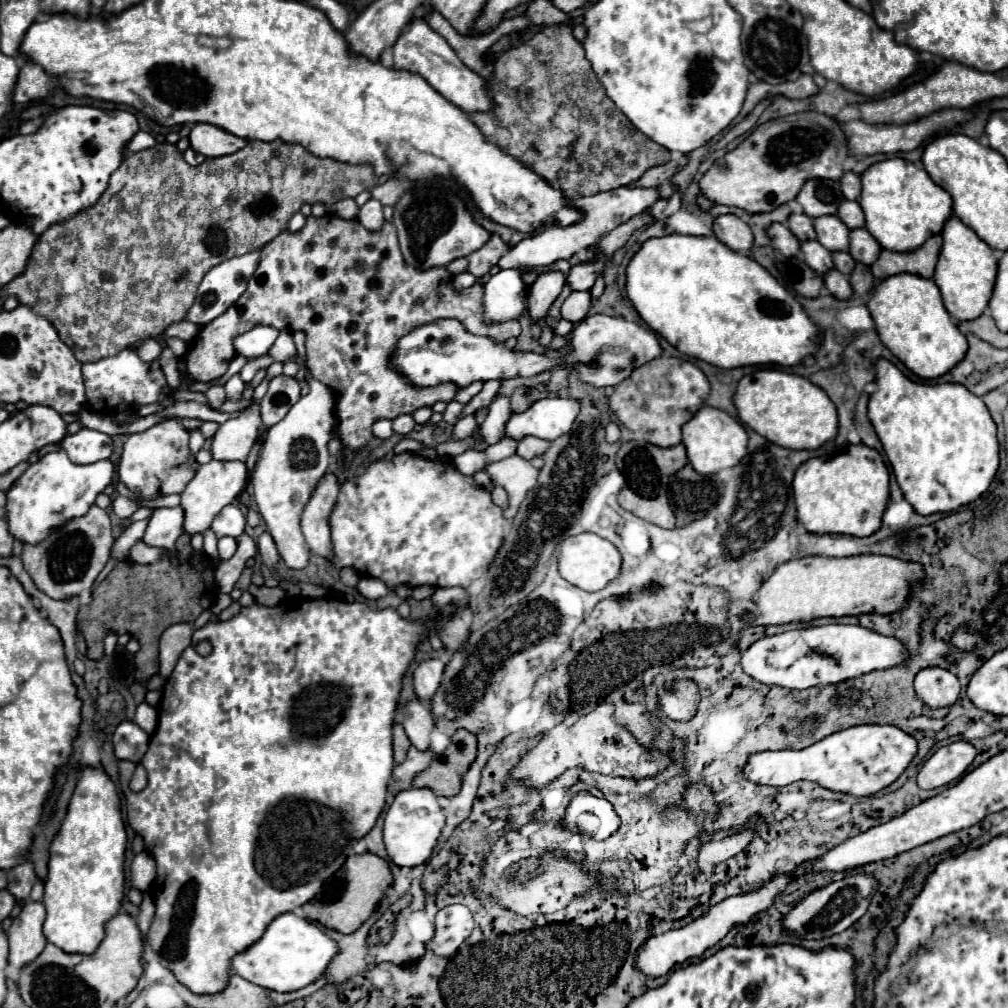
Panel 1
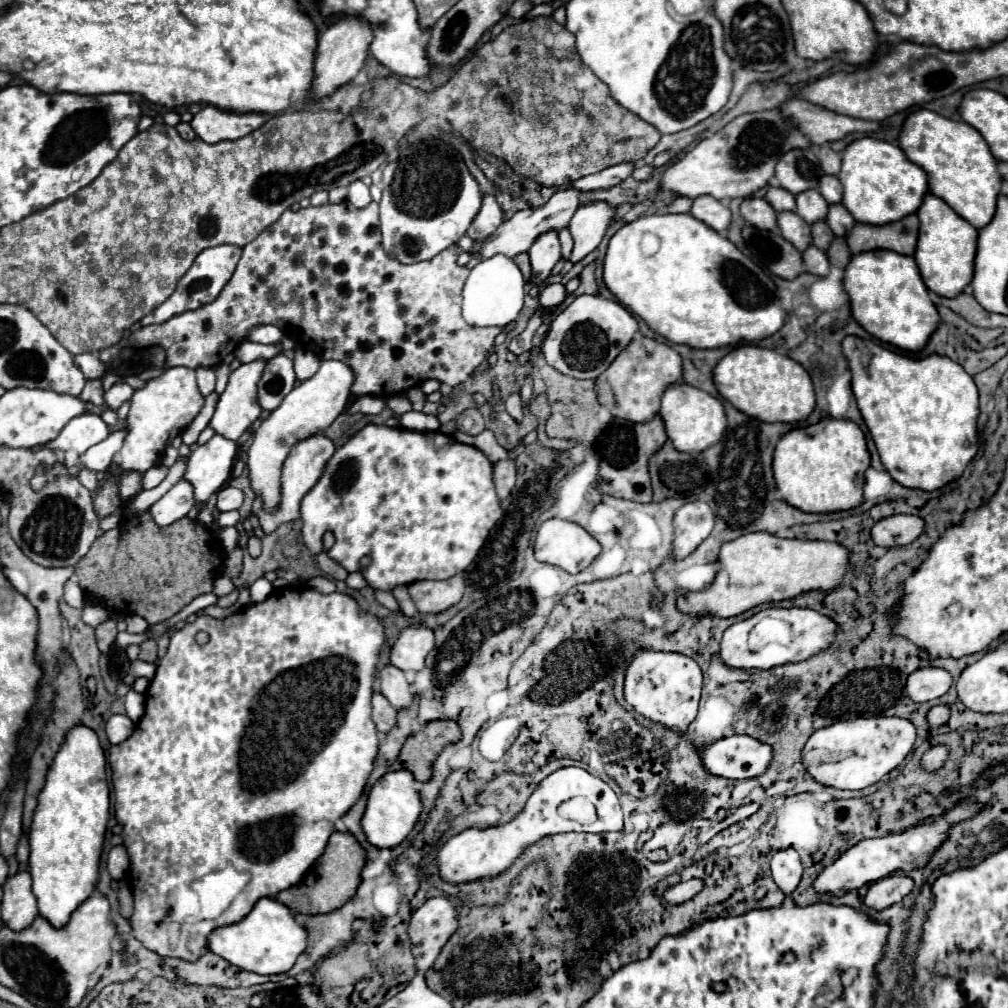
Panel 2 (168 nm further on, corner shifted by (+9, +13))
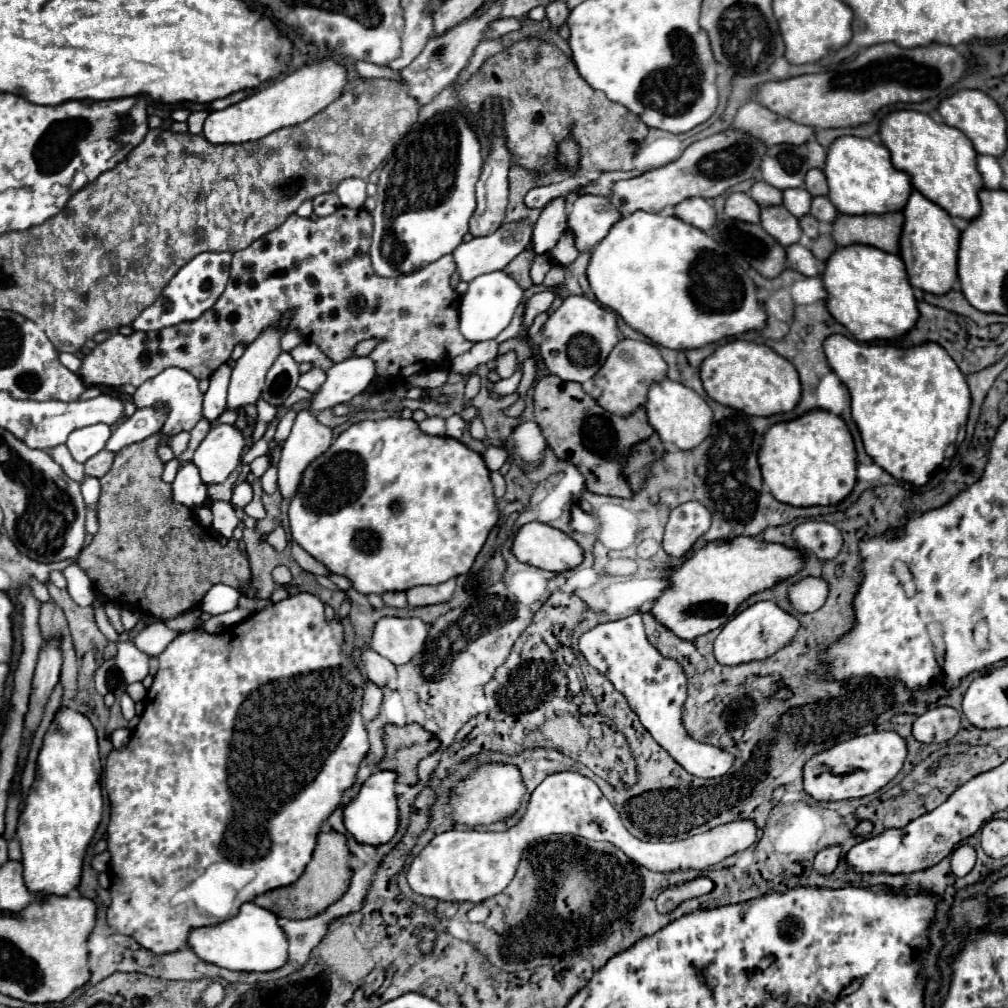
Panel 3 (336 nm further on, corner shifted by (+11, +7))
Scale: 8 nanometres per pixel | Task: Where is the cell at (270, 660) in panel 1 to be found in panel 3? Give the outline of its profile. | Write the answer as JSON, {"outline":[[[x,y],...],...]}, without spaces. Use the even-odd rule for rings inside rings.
{"outline":[[[298,593],[290,595],[278,603],[272,603],[270,607],[252,613],[248,619],[244,619],[238,625],[226,627],[222,633],[210,635],[206,631],[188,631],[180,633],[160,655],[160,667],[154,675],[154,683],[146,693],[144,699],[144,713],[138,723],[138,727],[132,731],[130,743],[122,749],[112,749],[108,755],[106,771],[104,771],[104,783],[110,797],[110,823],[108,823],[108,851],[112,855],[112,885],[110,895],[112,903],[108,907],[108,925],[122,935],[134,937],[144,949],[164,955],[164,953],[176,953],[182,947],[188,945],[188,935],[192,929],[218,925],[220,921],[186,921],[182,917],[182,909],[172,907],[172,897],[194,883],[212,863],[218,861],[234,861],[248,865],[256,871],[256,877],[252,883],[244,887],[244,891],[236,897],[236,903],[232,907],[230,917],[238,915],[238,909],[242,903],[252,901],[254,897],[268,893],[278,887],[292,885],[306,869],[312,851],[316,847],[316,837],[320,833],[322,823],[340,807],[342,795],[346,789],[350,789],[356,783],[356,773],[370,751],[370,739],[364,725],[364,719],[360,715],[362,707],[362,693],[364,693],[364,681],[360,675],[360,669],[356,667],[350,653],[344,653],[344,625],[338,619],[326,621],[324,617],[324,603],[312,595],[312,593]],[[274,717],[274,721],[272,721]],[[298,737],[298,739],[296,739]],[[234,843],[234,845],[232,845]],[[166,913],[176,913],[176,919],[170,921]]]}

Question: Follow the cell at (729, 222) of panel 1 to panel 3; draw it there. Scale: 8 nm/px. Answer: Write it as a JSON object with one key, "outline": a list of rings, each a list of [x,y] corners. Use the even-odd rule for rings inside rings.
{"outline":[[[690,197],[682,201],[682,205],[674,207],[674,215],[684,223],[690,223],[702,231],[710,231],[716,225],[714,207],[702,197]]]}

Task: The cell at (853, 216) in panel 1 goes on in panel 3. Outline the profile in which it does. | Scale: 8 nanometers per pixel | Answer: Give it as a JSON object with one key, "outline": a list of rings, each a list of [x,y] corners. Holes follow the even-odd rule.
{"outline":[[[810,169],[810,173],[806,175],[806,191],[810,191],[810,195],[814,195],[814,197],[826,197],[828,195],[826,175],[820,169]]]}

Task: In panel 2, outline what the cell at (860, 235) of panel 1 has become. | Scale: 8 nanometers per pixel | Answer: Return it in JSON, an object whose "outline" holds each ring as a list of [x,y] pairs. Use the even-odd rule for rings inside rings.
{"outline":[[[834,203],[828,205],[828,215],[826,215],[826,223],[830,225],[830,229],[834,231],[834,235],[838,237],[846,237],[848,231],[854,227],[854,217],[846,211],[846,207],[842,203]]]}

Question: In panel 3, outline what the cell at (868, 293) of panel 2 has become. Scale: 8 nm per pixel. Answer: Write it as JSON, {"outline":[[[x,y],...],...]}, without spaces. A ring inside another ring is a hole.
{"outline":[[[870,245],[840,247],[826,261],[822,281],[828,291],[828,311],[858,341],[898,341],[918,321],[914,289],[900,255],[892,255]]]}

